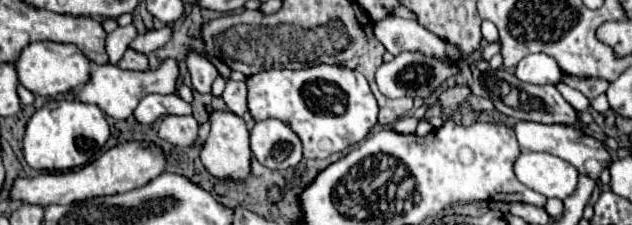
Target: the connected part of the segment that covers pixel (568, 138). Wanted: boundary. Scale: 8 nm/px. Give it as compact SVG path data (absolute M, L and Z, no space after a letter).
M518 121L514 125L514 129L516 129L516 137L518 137L518 143L520 143L522 151L546 151L546 153L552 153L556 157L562 157L564 161L572 163L582 175L586 175L594 181L598 181L600 173L612 165L612 155L610 155L608 147L600 139L588 135L582 127Z

